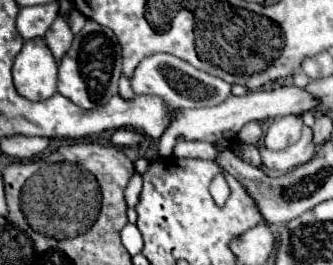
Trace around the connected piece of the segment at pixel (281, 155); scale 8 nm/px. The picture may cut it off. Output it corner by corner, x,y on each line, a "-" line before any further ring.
305,125
303,135
295,145
289,145
281,151
271,151
265,145
259,145
263,167
269,171
291,171
303,163
307,163
315,155
315,143
313,143
313,131

